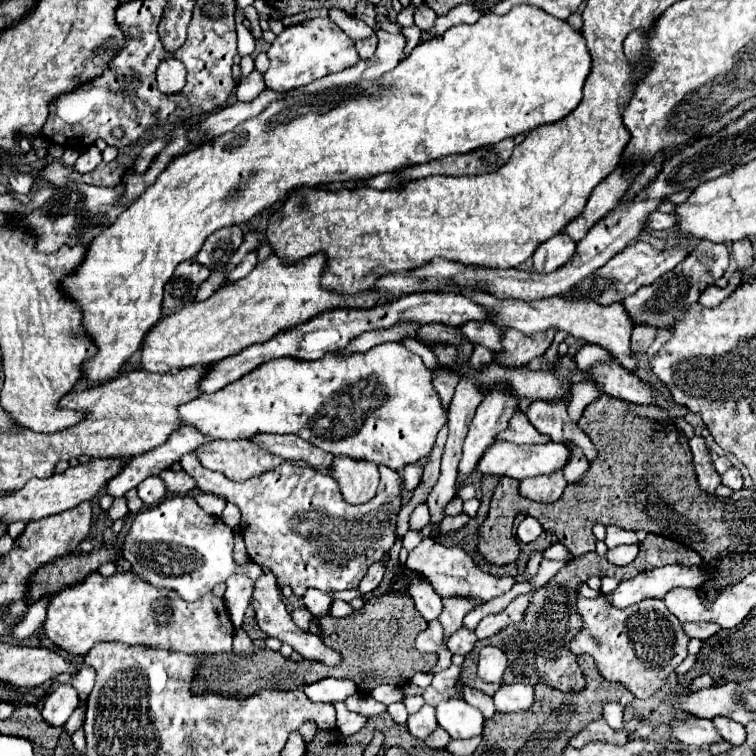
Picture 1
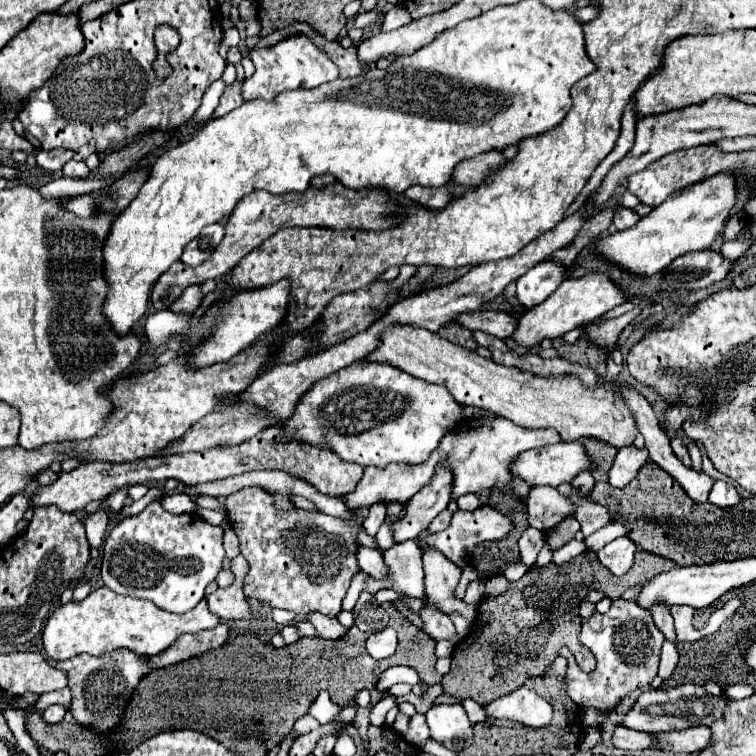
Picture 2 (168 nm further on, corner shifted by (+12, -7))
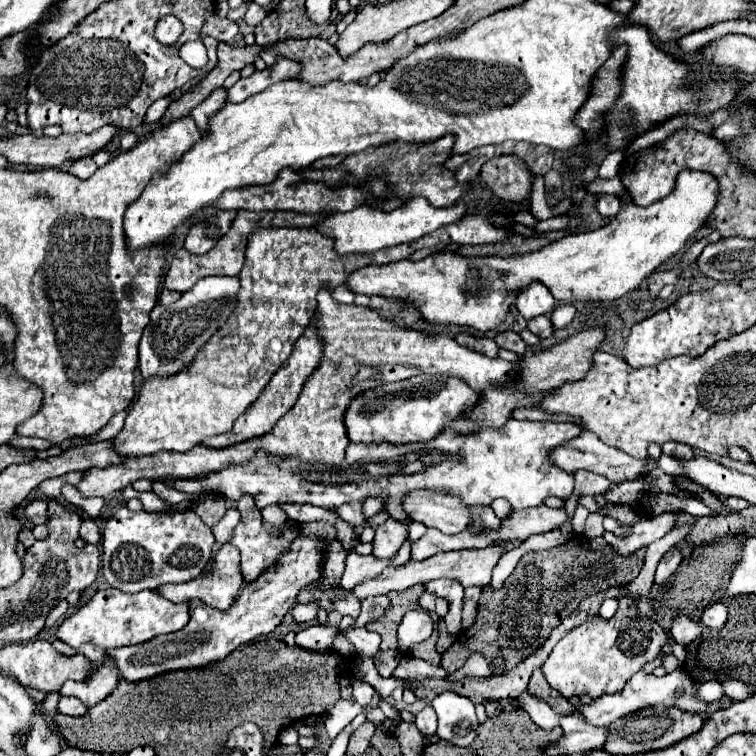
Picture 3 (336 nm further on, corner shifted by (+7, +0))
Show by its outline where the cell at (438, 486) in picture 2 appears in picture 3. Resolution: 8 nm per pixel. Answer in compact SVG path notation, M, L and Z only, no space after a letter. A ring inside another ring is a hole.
M389 518L381 526L377 526L375 540L373 540L373 556L381 558L381 560L393 558L397 554L397 550L401 548L403 540L407 540L409 522L411 520L407 520L407 524L399 524L395 518Z

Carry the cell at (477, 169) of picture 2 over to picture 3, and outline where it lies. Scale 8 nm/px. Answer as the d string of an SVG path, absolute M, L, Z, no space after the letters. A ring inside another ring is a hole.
M497 156L483 164L483 182L503 202L523 204L531 196L531 170L519 156Z

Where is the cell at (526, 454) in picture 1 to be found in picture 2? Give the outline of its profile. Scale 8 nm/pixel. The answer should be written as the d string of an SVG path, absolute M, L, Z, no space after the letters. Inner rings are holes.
M560 441L516 455L510 473L528 485L558 487L560 483L570 483L584 469L590 469L590 459L582 443Z

